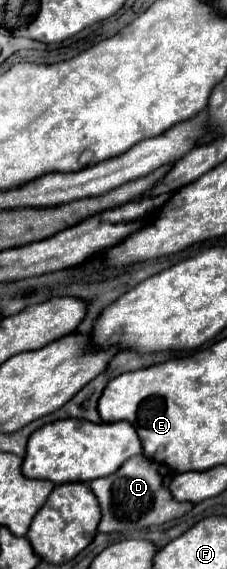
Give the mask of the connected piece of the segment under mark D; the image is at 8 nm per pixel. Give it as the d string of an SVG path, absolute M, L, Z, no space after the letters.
M139 454L127 460L115 474L97 478L91 482L91 490L95 492L99 506L101 506L101 522L99 532L123 532L123 530L135 530L135 528L149 528L165 524L167 520L181 518L187 514L193 506L187 502L175 502L171 498L171 492L167 490L167 484L171 482L171 472L165 468L165 482L163 482L163 466L149 460L147 456Z

